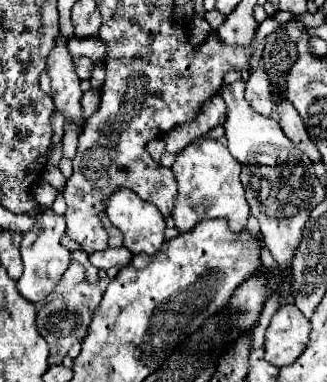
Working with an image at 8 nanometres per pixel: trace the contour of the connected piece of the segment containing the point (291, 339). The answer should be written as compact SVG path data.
M281 305L265 333L265 359L275 365L291 365L307 347L311 323L295 305Z

